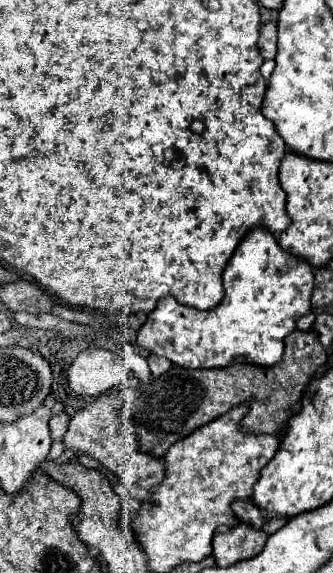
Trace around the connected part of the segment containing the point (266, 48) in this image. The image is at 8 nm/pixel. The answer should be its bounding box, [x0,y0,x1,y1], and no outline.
[258,23,278,59]

